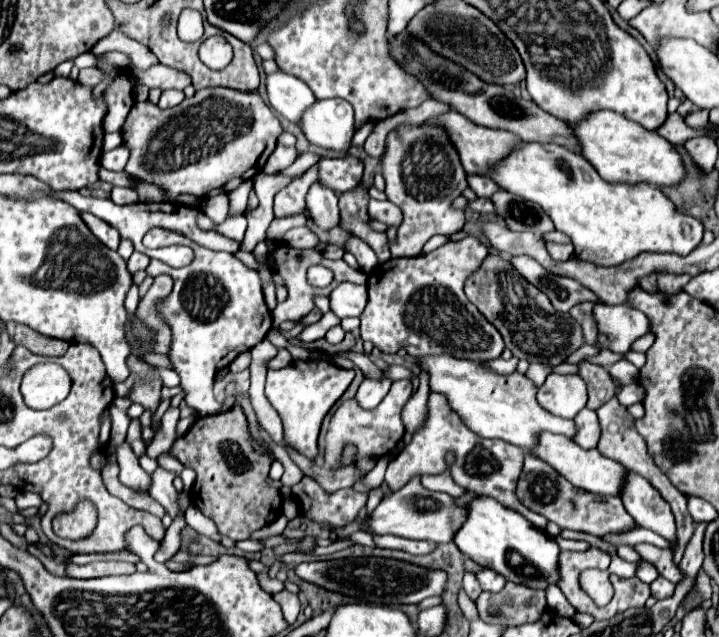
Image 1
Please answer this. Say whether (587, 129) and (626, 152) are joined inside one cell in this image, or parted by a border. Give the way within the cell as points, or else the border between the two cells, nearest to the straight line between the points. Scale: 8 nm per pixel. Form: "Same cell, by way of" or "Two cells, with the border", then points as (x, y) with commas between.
Same cell, by way of (606, 144)

